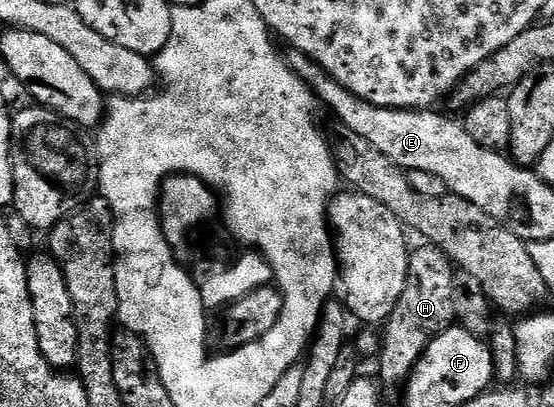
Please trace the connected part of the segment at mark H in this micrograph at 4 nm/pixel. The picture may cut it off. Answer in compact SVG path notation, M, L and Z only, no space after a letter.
M421 245L409 256L409 276L403 289L403 297L399 297L399 305L395 305L395 313L391 313L389 322L384 324L385 339L380 342L379 360L381 359L380 382L393 387L404 384L409 374L415 369L419 357L431 345L436 335L443 334L448 327L454 326L453 291L457 287L457 275L453 262L438 247Z

